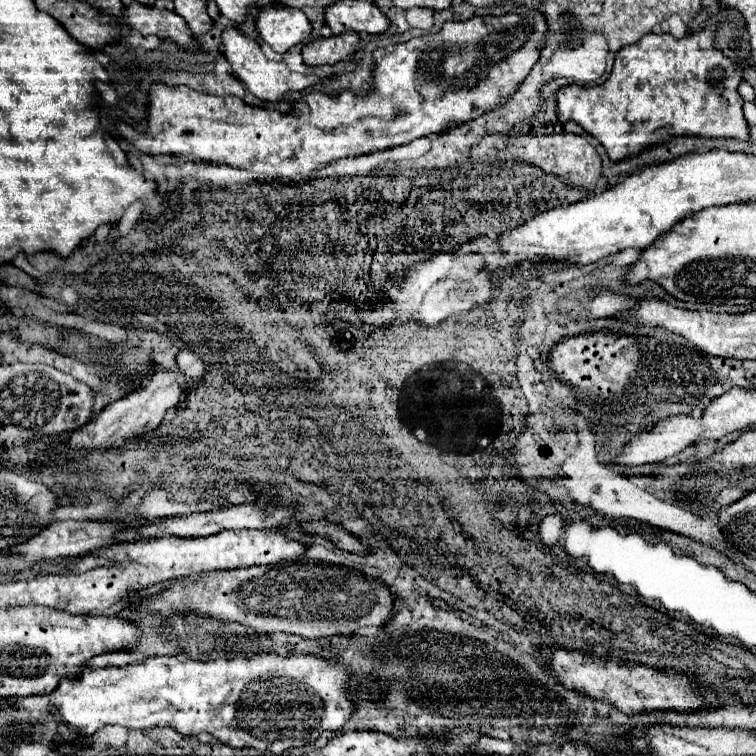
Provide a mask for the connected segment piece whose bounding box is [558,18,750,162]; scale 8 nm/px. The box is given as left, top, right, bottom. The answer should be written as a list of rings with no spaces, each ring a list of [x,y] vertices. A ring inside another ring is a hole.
[[[712,18],[710,24],[696,32],[696,34],[690,34],[682,40],[674,40],[670,34],[646,34],[640,38],[640,42],[636,44],[630,44],[630,46],[624,46],[620,52],[616,52],[616,60],[614,60],[614,70],[612,74],[608,76],[608,80],[600,86],[576,86],[576,84],[570,84],[570,86],[564,86],[560,88],[558,92],[558,120],[564,124],[564,122],[570,122],[574,120],[576,124],[580,124],[588,134],[592,134],[608,152],[608,158],[612,162],[620,162],[624,158],[630,158],[630,156],[638,156],[640,152],[644,152],[646,148],[650,146],[656,146],[656,144],[662,144],[662,142],[668,142],[672,136],[704,136],[704,138],[734,138],[734,140],[740,140],[740,142],[748,142],[748,124],[746,124],[746,118],[742,114],[742,96],[738,94],[738,84],[742,82],[742,70],[738,66],[734,66],[734,62],[730,58],[726,58],[720,50],[716,50],[712,44],[714,44],[714,34],[716,34],[716,26],[718,26],[718,18]]]

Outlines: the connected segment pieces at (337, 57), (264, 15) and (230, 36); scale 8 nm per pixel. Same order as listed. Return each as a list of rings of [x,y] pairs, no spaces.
[[[340,34],[312,42],[304,46],[302,56],[306,66],[320,66],[320,64],[336,64],[342,60],[350,60],[358,50],[360,38],[358,34]]]
[[[272,6],[264,8],[256,20],[258,34],[274,52],[288,52],[292,46],[310,36],[312,24],[298,8]]]
[[[226,28],[226,30],[224,30],[224,34],[222,34],[222,46],[224,46],[224,48],[222,48],[222,50],[224,50],[224,56],[226,56],[226,60],[230,62],[234,74],[236,74],[236,76],[244,82],[244,86],[246,86],[254,96],[258,96],[260,100],[280,102],[286,92],[294,92],[294,90],[300,92],[300,90],[306,90],[306,88],[310,88],[310,86],[322,84],[320,78],[314,76],[314,74],[310,74],[310,76],[306,76],[306,74],[296,74],[296,72],[290,72],[290,70],[288,70],[286,62],[282,62],[282,60],[280,60],[280,62],[268,60],[268,58],[262,54],[258,42],[254,42],[252,38],[246,38],[246,36],[240,34],[236,28]]]

